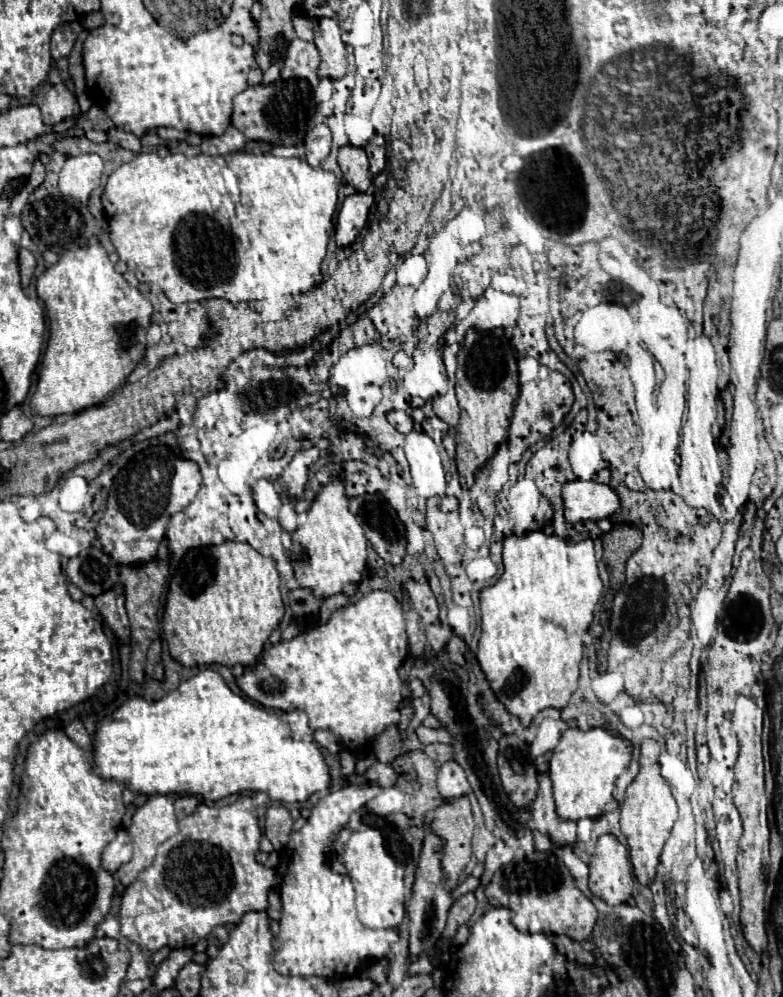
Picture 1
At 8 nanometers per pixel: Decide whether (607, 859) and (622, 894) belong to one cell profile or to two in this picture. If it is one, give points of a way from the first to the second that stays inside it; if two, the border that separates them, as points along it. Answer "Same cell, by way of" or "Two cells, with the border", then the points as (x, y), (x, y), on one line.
Same cell, by way of (613, 878)

